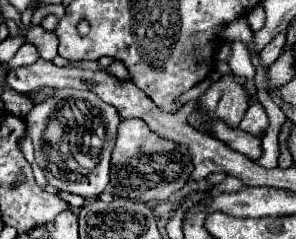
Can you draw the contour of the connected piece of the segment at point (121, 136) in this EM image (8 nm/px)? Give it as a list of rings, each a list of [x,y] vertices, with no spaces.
[[[137,118],[121,120],[111,160],[111,188],[117,196],[139,202],[163,202],[187,184],[191,170],[191,154],[185,146],[157,136]]]

